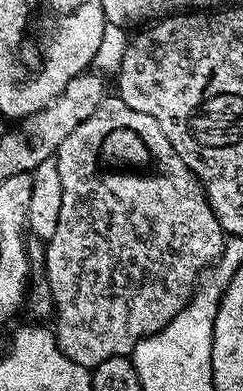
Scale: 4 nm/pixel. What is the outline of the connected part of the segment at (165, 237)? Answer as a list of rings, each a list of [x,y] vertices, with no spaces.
[[[107,95],[106,99],[100,102],[100,106],[96,106],[92,118],[84,118],[84,122],[80,122],[80,126],[76,126],[76,130],[72,130],[72,134],[64,138],[64,142],[58,147],[56,159],[63,190],[63,202],[60,205],[56,232],[44,248],[44,265],[46,264],[44,278],[50,288],[54,319],[56,318],[55,343],[58,343],[61,352],[70,361],[76,362],[78,367],[92,370],[108,358],[131,355],[139,341],[163,329],[193,296],[195,286],[203,273],[217,264],[222,256],[222,249],[226,247],[227,237],[208,202],[202,183],[197,180],[190,188],[190,182],[186,180],[182,182],[184,162],[180,162],[176,150],[172,150],[172,142],[164,138],[164,130],[160,130],[156,118],[148,114],[140,114],[140,110],[132,110],[132,106],[119,100],[117,95]]]

